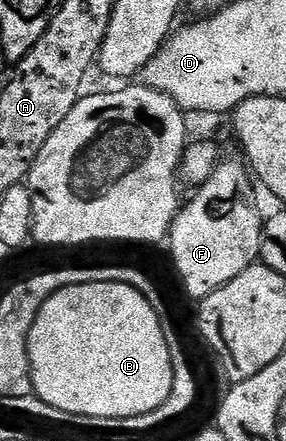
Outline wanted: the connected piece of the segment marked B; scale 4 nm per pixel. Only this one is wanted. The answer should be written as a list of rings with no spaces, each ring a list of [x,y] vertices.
[[[98,280],[65,286],[43,302],[29,335],[29,369],[38,399],[55,410],[91,418],[131,418],[147,414],[167,402],[173,381],[167,338],[151,302],[131,286]]]

